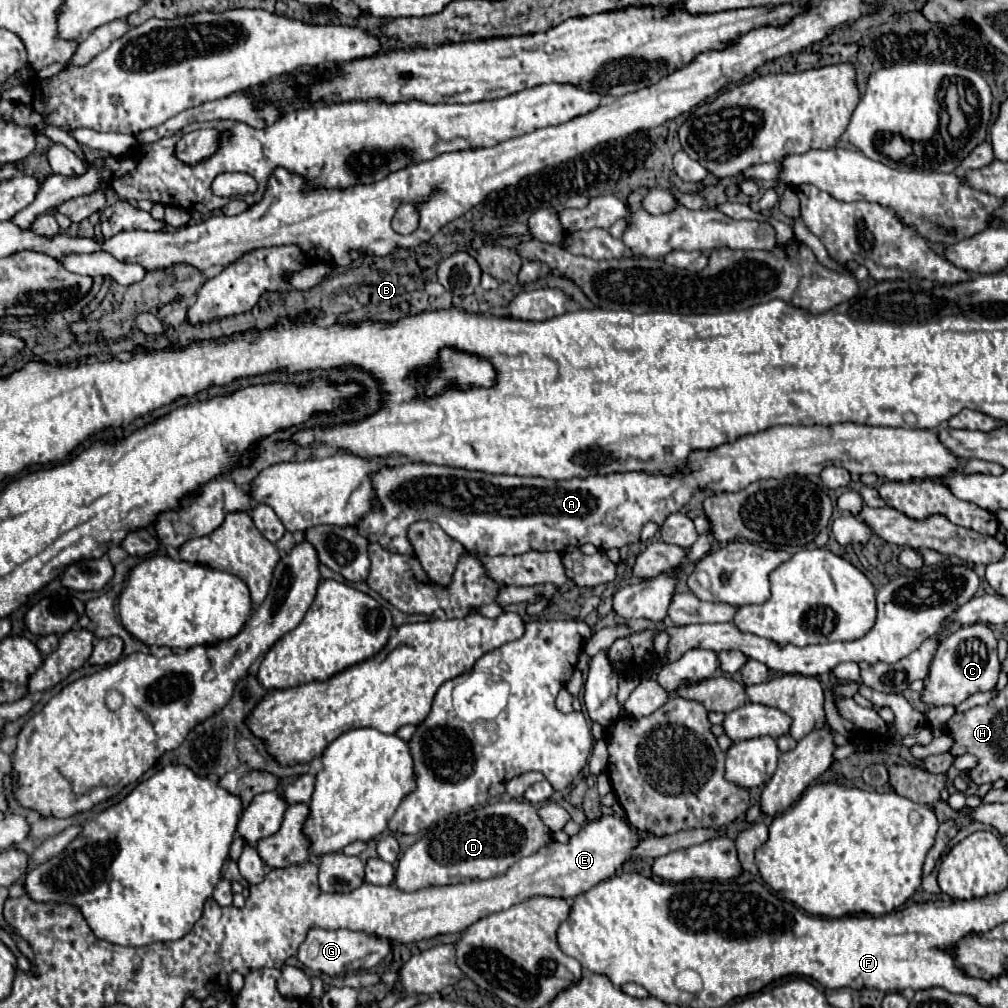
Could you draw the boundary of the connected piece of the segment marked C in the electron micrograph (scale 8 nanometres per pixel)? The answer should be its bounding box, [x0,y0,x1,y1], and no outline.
[924,622,1000,706]

